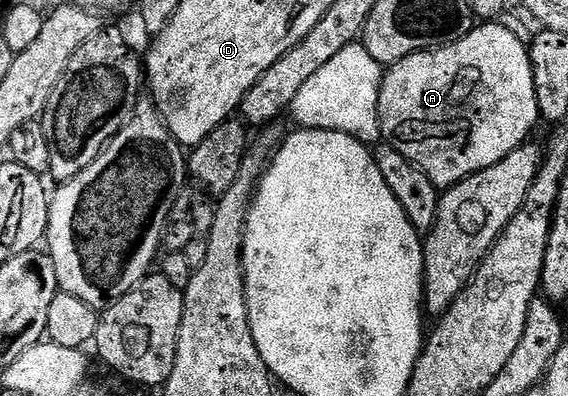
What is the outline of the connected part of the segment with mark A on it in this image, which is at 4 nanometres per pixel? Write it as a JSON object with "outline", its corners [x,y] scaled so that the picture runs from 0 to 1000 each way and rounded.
{"outline":[[[842,61],[829,76],[824,91],[817,91],[794,116],[769,121],[743,121],[732,136],[720,136],[702,157],[692,159],[673,189],[673,220],[669,222],[669,253],[665,255],[665,301],[673,316],[673,346],[697,384],[704,384],[720,409],[732,414],[764,457],[773,475],[790,475],[806,460],[815,460],[824,444],[845,434],[852,424],[866,424],[880,404],[887,404],[914,369],[928,356],[933,326],[949,316],[947,255],[944,253],[944,222],[940,220],[940,184],[933,159],[933,129],[928,109],[917,106],[901,78],[884,61]]]}

